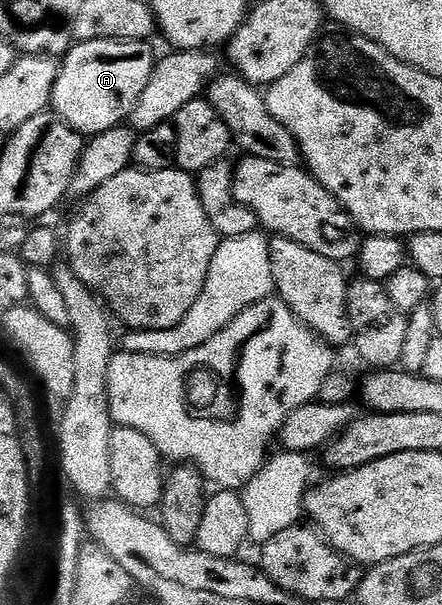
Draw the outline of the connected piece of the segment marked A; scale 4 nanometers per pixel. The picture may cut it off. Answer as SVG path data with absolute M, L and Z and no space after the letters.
M121 40L75 42L71 49L62 55L59 62L59 75L53 84L49 105L54 117L60 118L76 134L84 136L94 136L126 123L141 92L145 92L147 81L151 78L151 69L157 61L156 55L151 55L149 47L147 42L122 42Z

